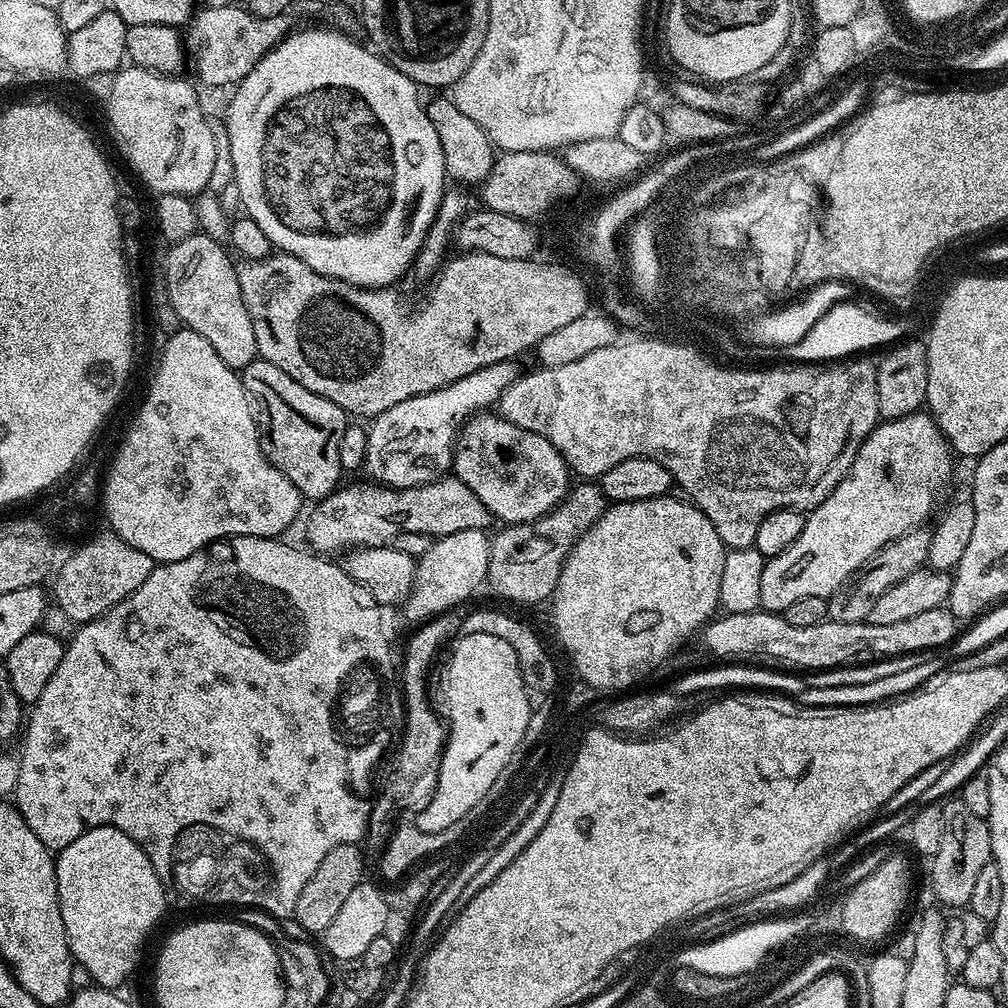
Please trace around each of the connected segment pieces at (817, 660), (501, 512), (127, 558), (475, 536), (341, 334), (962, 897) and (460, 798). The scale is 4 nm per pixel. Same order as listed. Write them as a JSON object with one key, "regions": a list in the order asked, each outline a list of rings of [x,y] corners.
{"regions":[[[[940,605],[925,613],[914,614],[905,621],[890,623],[874,623],[864,621],[862,623],[834,622],[823,620],[815,626],[793,626],[786,622],[784,616],[779,613],[757,610],[748,613],[725,613],[715,617],[706,624],[702,630],[702,637],[708,649],[718,656],[762,656],[770,660],[778,660],[790,664],[796,668],[806,670],[824,670],[840,666],[850,660],[855,661],[864,653],[874,653],[877,657],[904,656],[916,652],[932,652],[946,645],[954,636],[958,627],[958,621],[946,606]]],[[[483,410],[460,429],[454,457],[454,474],[478,498],[497,521],[509,524],[530,524],[541,520],[568,495],[570,469],[562,454],[542,434],[522,430],[492,410]]],[[[107,535],[96,536],[93,540],[86,541],[73,556],[65,558],[64,565],[61,568],[59,565],[55,569],[56,596],[54,592],[54,604],[59,612],[73,625],[89,624],[90,621],[104,615],[115,604],[122,602],[130,594],[134,594],[134,590],[138,590],[138,586],[142,586],[142,582],[146,582],[146,578],[150,578],[152,573],[154,562],[150,558],[150,554],[142,554],[142,550],[134,550],[134,546],[127,544],[121,536]]],[[[460,530],[455,534],[437,537],[429,549],[417,559],[416,577],[412,583],[412,592],[402,601],[404,616],[408,620],[423,622],[430,620],[442,612],[450,612],[459,609],[463,600],[468,600],[488,579],[489,546],[491,539],[483,530]]],[[[471,250],[456,255],[453,255],[436,273],[431,281],[432,289],[429,290],[424,305],[414,309],[413,312],[407,312],[404,308],[396,308],[395,291],[397,289],[395,287],[359,288],[353,284],[342,282],[338,278],[318,274],[314,270],[310,270],[310,266],[306,266],[306,262],[285,252],[277,251],[275,254],[265,256],[262,260],[249,260],[241,263],[238,268],[238,286],[242,290],[242,302],[246,302],[250,322],[254,322],[257,353],[274,366],[278,366],[278,370],[286,370],[286,374],[290,374],[290,378],[294,378],[294,382],[306,386],[306,390],[310,390],[314,394],[322,394],[322,398],[337,404],[349,417],[364,418],[360,416],[368,416],[367,418],[374,418],[406,398],[426,394],[430,390],[446,386],[458,378],[466,378],[470,374],[474,374],[474,370],[482,370],[482,366],[490,366],[503,360],[519,357],[519,352],[524,352],[527,348],[528,351],[535,349],[536,343],[542,338],[546,338],[546,334],[554,334],[554,330],[559,330],[561,326],[567,326],[568,323],[574,322],[574,318],[582,318],[582,314],[589,311],[588,288],[584,285],[583,278],[578,273],[563,268],[560,264],[543,264],[540,258],[530,260],[494,258],[494,254]]],[[[952,798],[947,803],[943,805],[942,846],[938,846],[938,854],[930,860],[932,892],[942,903],[949,904],[952,908],[963,909],[970,902],[970,893],[974,891],[982,866],[986,866],[991,861],[990,830],[987,819],[978,814],[970,814],[970,810],[966,810],[966,806],[960,799]]],[[[470,632],[461,635],[451,648],[448,716],[446,714],[450,727],[437,770],[436,788],[414,817],[418,830],[426,834],[438,834],[438,830],[454,826],[458,818],[482,800],[492,780],[498,778],[506,762],[510,762],[510,754],[518,750],[518,742],[522,742],[526,734],[533,711],[522,686],[520,663],[510,642],[502,642],[502,638],[494,634]]]]}

